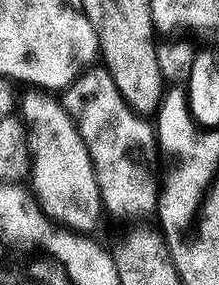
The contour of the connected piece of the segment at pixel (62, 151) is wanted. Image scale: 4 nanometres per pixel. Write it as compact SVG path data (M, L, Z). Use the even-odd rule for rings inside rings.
M31 88L28 94L21 98L21 117L27 128L27 142L31 145L31 172L29 186L43 213L58 225L76 232L91 232L91 229L99 222L99 214L104 213L103 201L99 198L99 185L95 179L95 169L91 163L89 152L79 135L79 127L75 119L70 118L63 109L62 101L55 102L50 93L40 92Z

